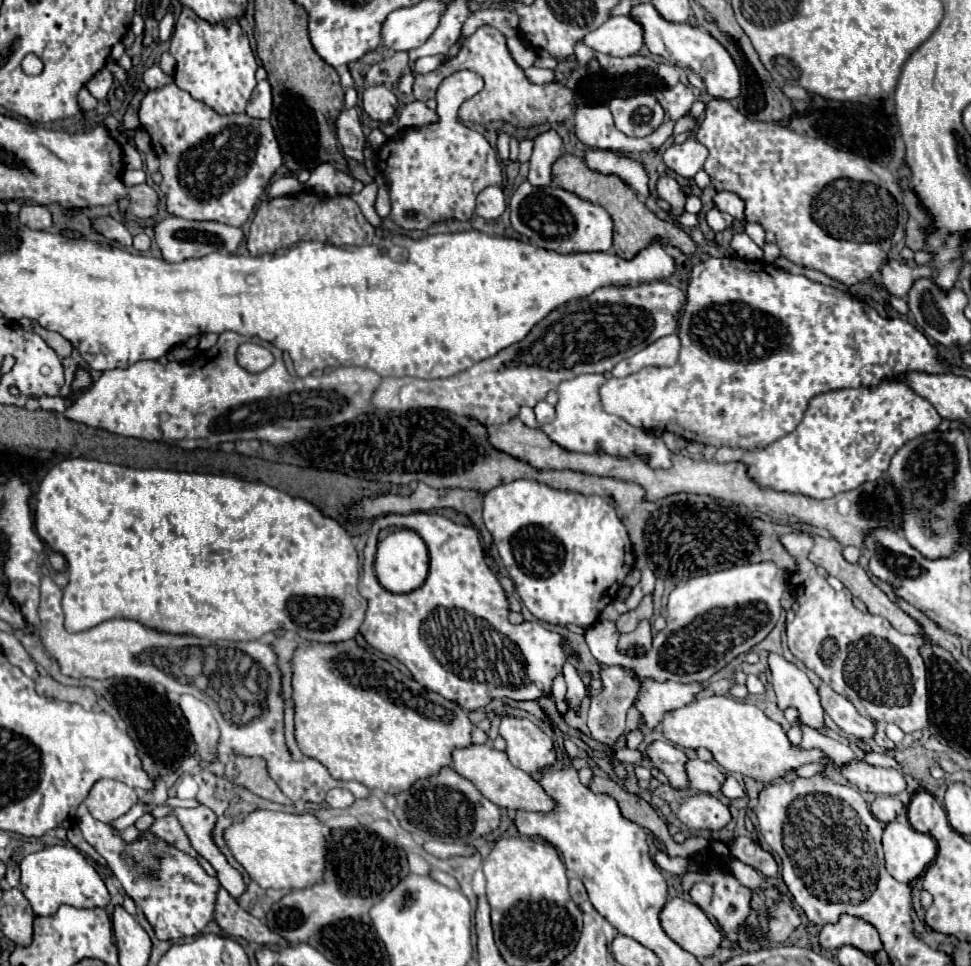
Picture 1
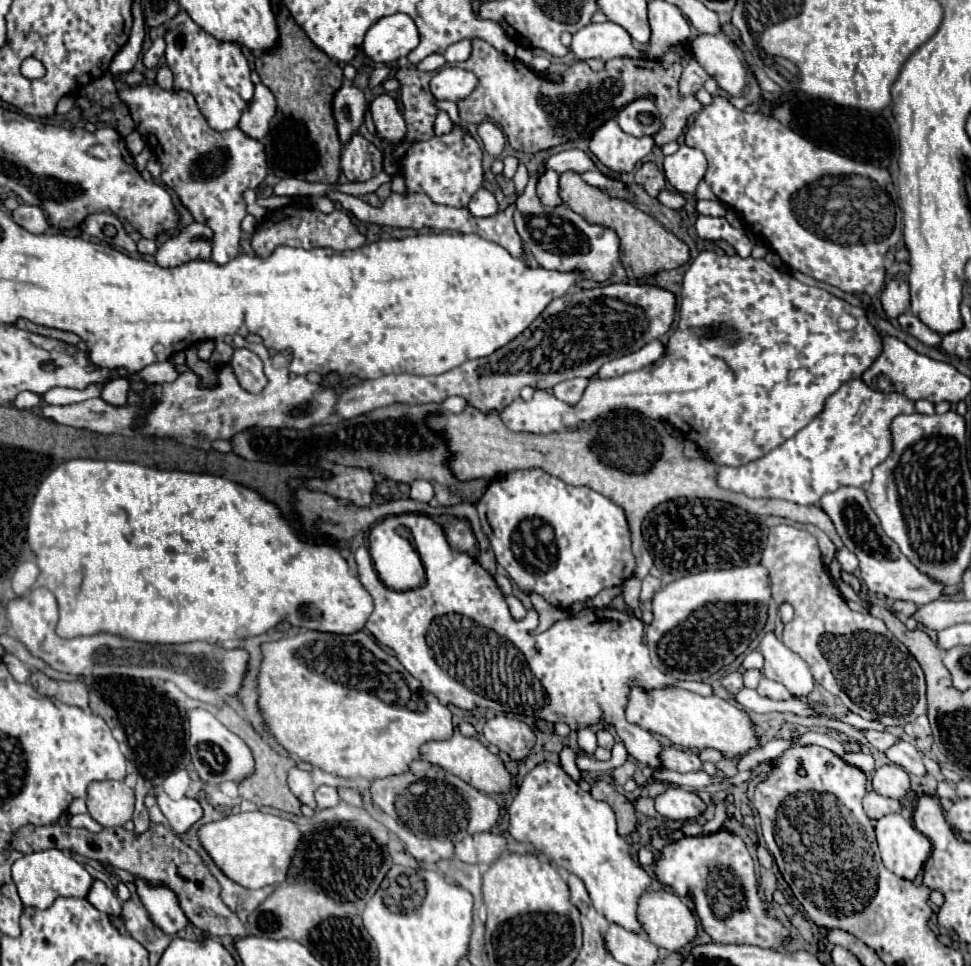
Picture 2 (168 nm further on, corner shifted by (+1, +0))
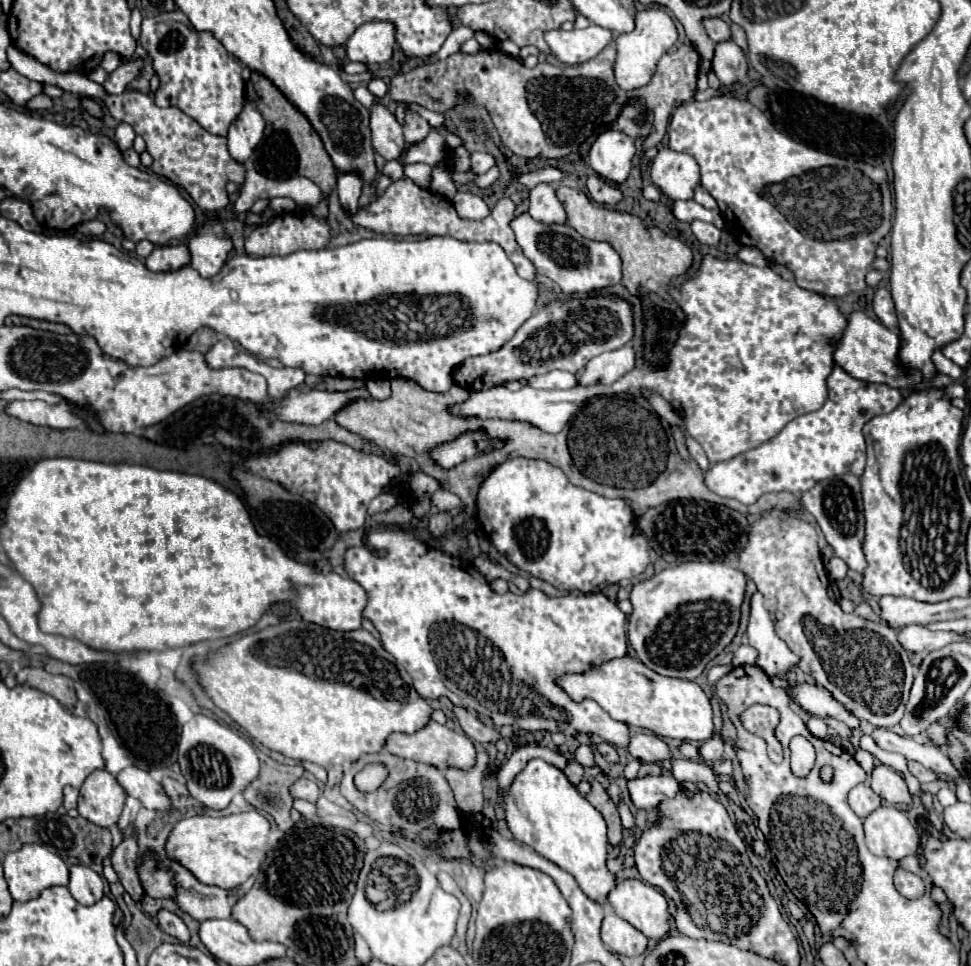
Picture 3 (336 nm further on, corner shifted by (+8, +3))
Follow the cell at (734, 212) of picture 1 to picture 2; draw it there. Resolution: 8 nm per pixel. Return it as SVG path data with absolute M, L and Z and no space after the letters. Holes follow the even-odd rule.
M697 200L697 210L699 214L707 214L707 216L725 216L727 212L721 200Z

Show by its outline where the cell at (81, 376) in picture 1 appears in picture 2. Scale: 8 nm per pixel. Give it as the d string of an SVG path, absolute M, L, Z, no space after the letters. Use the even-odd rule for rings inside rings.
M21 392L21 394L15 398L13 406L15 406L15 408L25 408L25 410L31 410L31 408L39 406L41 402L43 402L43 398L41 398L39 394L33 394L33 392Z

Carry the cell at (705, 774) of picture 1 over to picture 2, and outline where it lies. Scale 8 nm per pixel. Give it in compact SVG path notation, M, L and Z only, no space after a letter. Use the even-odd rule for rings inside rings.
M665 746L663 754L661 754L661 766L675 770L675 772L681 772L681 774L703 770L703 762L697 758L695 752L673 748L673 746Z

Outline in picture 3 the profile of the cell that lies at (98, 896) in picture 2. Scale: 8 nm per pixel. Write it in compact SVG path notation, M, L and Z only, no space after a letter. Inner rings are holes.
M82 863L70 867L70 883L68 883L68 889L74 895L74 899L80 901L82 905L96 903L104 895L102 893L102 889L104 889L102 877L96 871L92 871L90 867L82 865Z

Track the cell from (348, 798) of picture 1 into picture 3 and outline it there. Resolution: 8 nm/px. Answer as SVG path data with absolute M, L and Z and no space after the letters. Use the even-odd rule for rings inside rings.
M300 777L292 787L290 787L290 795L294 799L304 799L310 803L316 803L318 795L320 795L320 787L312 777Z

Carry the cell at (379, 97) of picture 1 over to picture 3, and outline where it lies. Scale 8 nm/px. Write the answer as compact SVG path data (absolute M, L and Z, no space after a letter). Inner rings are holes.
M376 105L372 109L370 129L372 129L372 143L376 153L380 153L386 161L394 161L402 157L402 153L406 151L402 125L384 105Z

